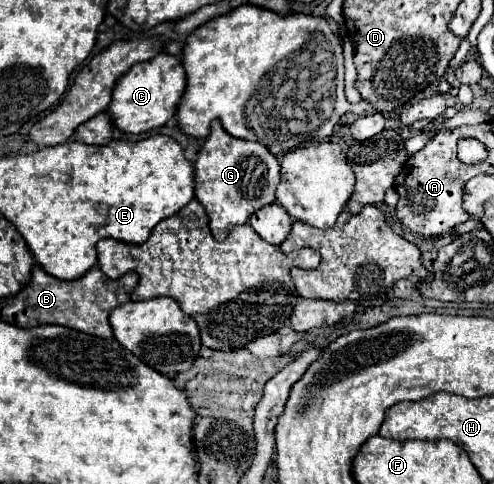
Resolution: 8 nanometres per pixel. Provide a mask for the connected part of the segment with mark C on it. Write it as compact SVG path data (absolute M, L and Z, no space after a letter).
M156 54L148 62L138 62L118 80L118 88L114 88L114 98L108 106L110 120L114 126L126 134L142 134L152 128L164 126L176 114L176 102L182 96L186 72L182 70L182 62L178 56Z

